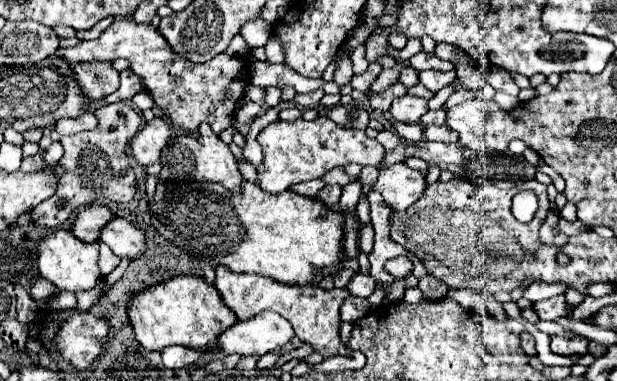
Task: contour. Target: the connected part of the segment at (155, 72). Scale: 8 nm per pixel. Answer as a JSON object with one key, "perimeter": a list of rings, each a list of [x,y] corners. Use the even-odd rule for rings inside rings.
{"perimeter":[[[132,18],[114,20],[96,40],[78,42],[74,48],[58,48],[56,54],[70,64],[86,60],[116,60],[126,58],[132,62],[132,70],[142,78],[144,88],[152,94],[154,102],[164,108],[164,114],[172,120],[172,126],[180,132],[196,134],[202,122],[208,122],[216,134],[232,124],[236,104],[244,96],[248,68],[244,58],[218,54],[210,62],[194,64],[180,54],[172,52],[168,42],[150,24],[136,24]]]}

